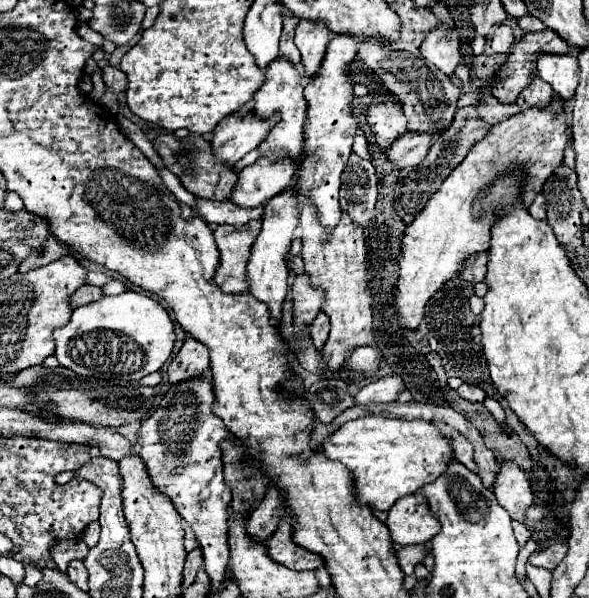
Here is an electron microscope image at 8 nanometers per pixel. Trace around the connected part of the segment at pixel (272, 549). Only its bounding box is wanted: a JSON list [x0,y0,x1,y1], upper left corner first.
[267,518,323,572]

